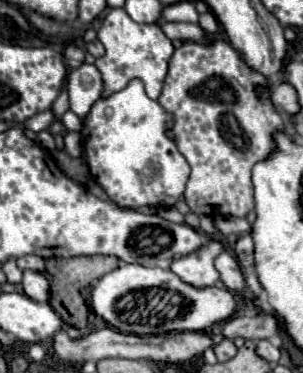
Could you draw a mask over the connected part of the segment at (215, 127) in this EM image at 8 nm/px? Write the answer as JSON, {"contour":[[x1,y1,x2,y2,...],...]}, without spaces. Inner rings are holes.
{"contour":[[184,41,180,49,174,51,170,59,170,69,164,79,164,89,158,99,166,113,172,115,174,123,168,129,168,137,176,143,178,151,186,157,192,167,184,199,196,215,232,215,246,217,254,209,254,191,250,181,250,171,258,161,264,161,274,153,274,133,284,133,286,121,274,109,270,101,268,79,262,73,250,69,240,53,226,41,210,41,198,45,194,41],[256,87,262,87,258,93]]}

